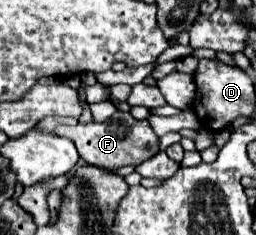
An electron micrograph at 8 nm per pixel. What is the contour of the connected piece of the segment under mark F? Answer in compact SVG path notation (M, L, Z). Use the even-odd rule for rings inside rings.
M115 112L105 122L89 122L79 126L57 126L55 134L69 138L75 146L79 156L93 166L117 170L121 166L137 166L143 160L155 156L159 152L159 136L153 132L149 120L137 120L131 116L131 112Z

